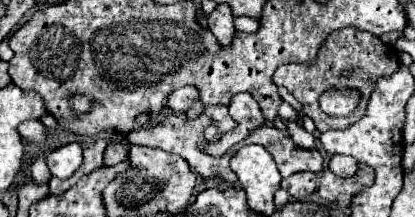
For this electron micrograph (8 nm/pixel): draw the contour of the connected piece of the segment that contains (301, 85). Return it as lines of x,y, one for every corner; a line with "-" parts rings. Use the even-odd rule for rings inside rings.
341,29
341,31
331,33
331,37
323,43
323,49
319,51
319,57
311,65
295,65
293,63
293,65
279,67
273,75
273,83
277,87
285,87
303,105
303,111
315,121
317,131
347,129
349,125
357,123
363,117
363,113
357,109
357,113
353,113
351,117
333,119
319,109
319,95
327,87
355,87
361,91
363,101
367,103
371,91
375,89
377,79
391,77
397,69
399,69
399,57
397,57
395,47
383,43
379,37
375,37
371,33
357,31
357,29

